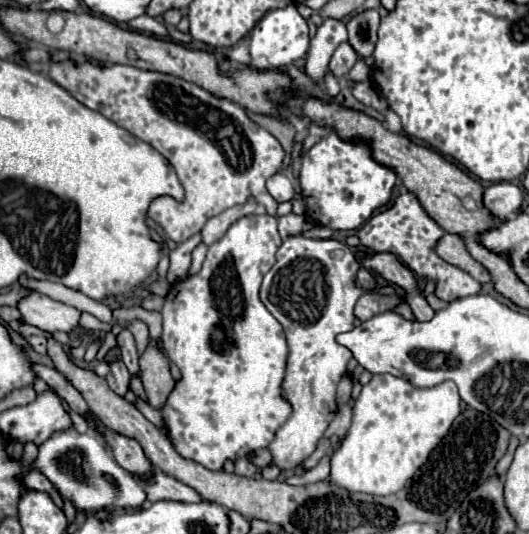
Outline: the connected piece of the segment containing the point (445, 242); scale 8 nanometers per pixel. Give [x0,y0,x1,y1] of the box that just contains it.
[436,233,492,283]

